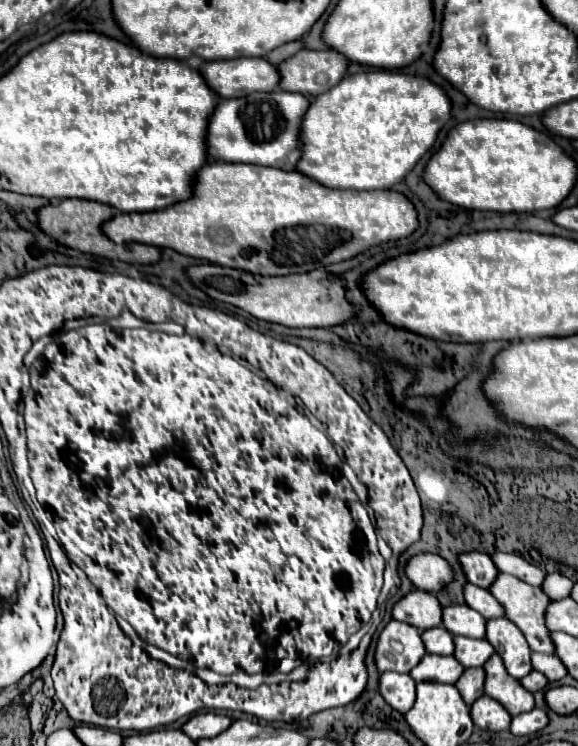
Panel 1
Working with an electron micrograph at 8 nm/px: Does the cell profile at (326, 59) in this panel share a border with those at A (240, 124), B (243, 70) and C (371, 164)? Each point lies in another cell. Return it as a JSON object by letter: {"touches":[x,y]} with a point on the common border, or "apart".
{"A":{"touches":[296,92]},"B":{"touches":[279,77]},"C":{"touches":[329,88]}}

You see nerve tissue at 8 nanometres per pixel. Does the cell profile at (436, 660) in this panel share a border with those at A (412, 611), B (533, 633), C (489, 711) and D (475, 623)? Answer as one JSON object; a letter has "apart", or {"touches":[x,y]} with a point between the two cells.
{"A":"apart","B":"apart","C":"apart","D":"apart"}

